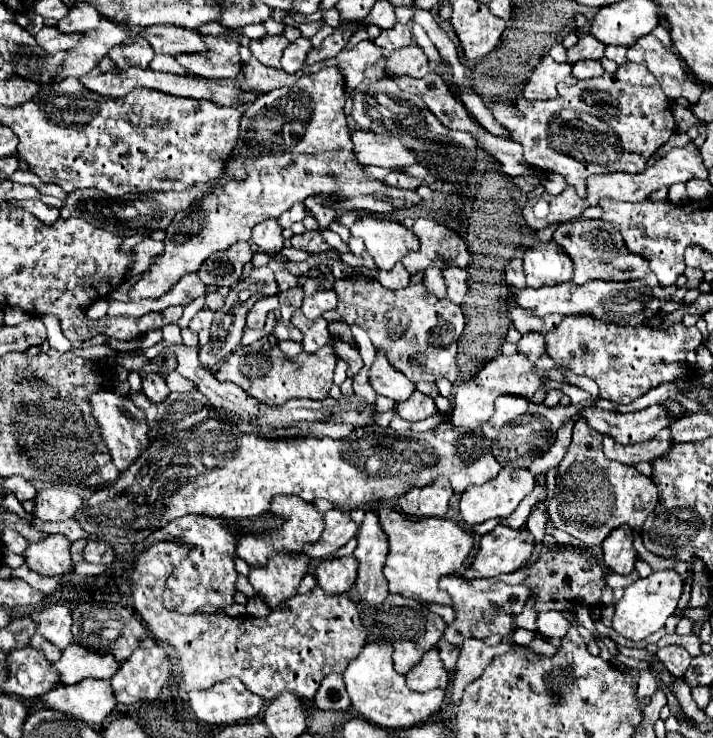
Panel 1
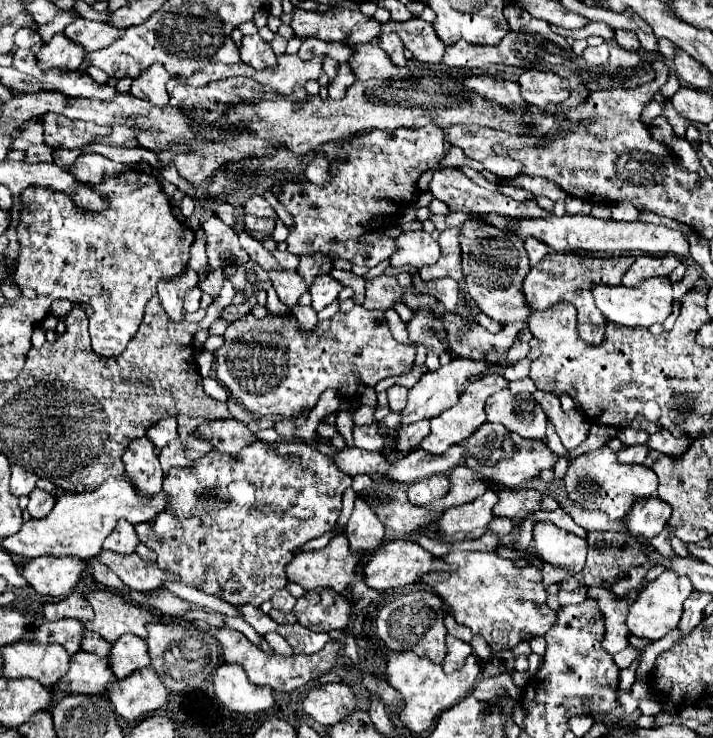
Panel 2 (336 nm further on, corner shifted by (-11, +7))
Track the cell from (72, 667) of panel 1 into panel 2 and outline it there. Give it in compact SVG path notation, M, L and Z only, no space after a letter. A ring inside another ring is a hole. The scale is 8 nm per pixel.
M123 635L113 643L107 655L107 663L117 679L125 679L133 671L149 665L147 643L137 635Z

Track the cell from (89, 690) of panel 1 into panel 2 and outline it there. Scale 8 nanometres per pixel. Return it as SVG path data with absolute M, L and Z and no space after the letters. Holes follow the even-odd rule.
M149 667L139 669L121 681L113 681L105 693L111 699L115 713L125 721L137 721L143 715L153 713L169 699L169 691L161 677Z

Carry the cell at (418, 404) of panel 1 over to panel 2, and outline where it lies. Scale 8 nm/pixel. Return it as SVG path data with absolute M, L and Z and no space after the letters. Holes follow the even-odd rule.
M421 419L411 425L401 425L399 439L397 439L397 451L409 453L419 447L419 443L429 435L429 419Z

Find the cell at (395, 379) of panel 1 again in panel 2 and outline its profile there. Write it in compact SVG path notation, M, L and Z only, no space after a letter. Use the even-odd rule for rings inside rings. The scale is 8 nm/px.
M355 305L349 313L337 313L337 315L335 315L333 319L329 319L329 321L319 321L317 327L315 327L313 331L309 331L309 333L299 331L299 329L295 327L293 317L265 315L263 319L255 319L255 317L249 313L249 315L243 315L243 317L239 317L239 319L235 319L235 321L227 327L227 331L225 331L223 337L225 337L225 345L223 345L221 349L215 351L215 361L217 361L217 365L215 365L215 375L217 375L217 379L231 391L231 395L233 395L247 411L251 411L251 413L255 413L255 415L273 415L273 413L295 415L295 413L301 411L301 409L313 409L313 407L317 405L317 401L319 401L319 395L321 395L323 391L327 391L327 389L340 391L339 394L345 399L354 399L357 397L358 387L357 381L355 381L355 371L363 377L364 384L375 387L381 379L385 379L385 377L389 377L389 375L403 375L403 373L407 373L407 371L413 367L413 361L415 361L415 347L397 343L397 341L393 339L385 315L383 315L381 311L367 311L367 309L363 309L361 305Z

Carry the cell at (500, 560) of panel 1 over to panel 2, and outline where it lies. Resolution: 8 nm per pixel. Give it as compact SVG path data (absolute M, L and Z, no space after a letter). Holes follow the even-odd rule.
M537 521L533 527L533 543L541 559L553 567L577 573L585 565L587 541L549 521Z

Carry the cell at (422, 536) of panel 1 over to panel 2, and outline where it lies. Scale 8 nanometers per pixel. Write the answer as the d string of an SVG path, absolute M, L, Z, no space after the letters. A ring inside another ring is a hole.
M451 551L441 557L447 563L455 563L457 571L451 575L429 573L419 581L439 595L449 615L473 633L485 637L495 649L511 649L519 643L519 637L529 641L531 637L543 637L555 621L555 611L545 603L545 589L541 585L541 571L537 567L517 567L513 559L505 559L499 553L481 551ZM519 587L525 587L523 591ZM543 593L543 597L539 595ZM543 599L543 601L539 601Z

